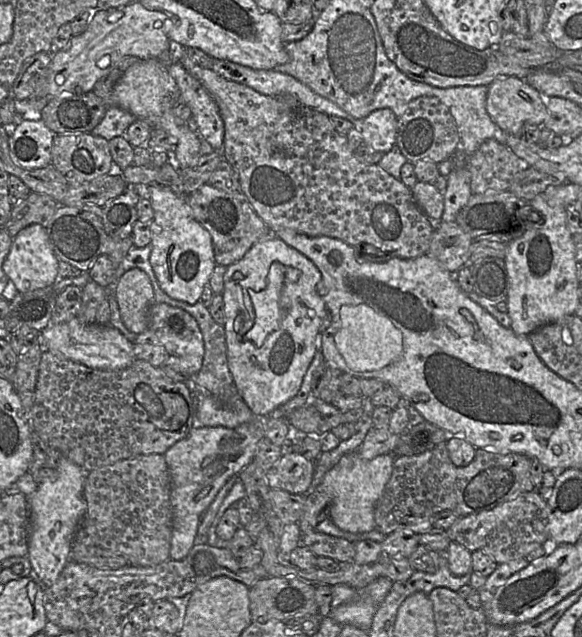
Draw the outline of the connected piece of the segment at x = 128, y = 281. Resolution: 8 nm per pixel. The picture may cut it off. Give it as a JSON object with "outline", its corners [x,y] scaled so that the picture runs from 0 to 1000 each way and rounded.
{"outline":[[[239,421],[215,427],[201,441],[198,465],[203,474],[208,502],[225,521],[241,524],[254,516],[254,491],[265,477],[265,458],[254,432]]]}

